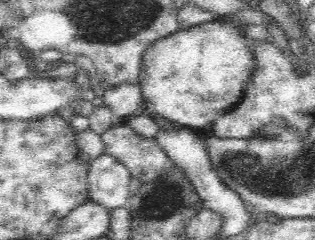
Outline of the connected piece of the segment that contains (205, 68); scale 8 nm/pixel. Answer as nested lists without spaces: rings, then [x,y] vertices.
[[[209,21],[189,29],[179,29],[165,39],[149,44],[142,53],[138,77],[142,91],[142,109],[148,110],[160,120],[181,123],[195,129],[205,127],[242,100],[253,66],[249,40],[237,25]]]

